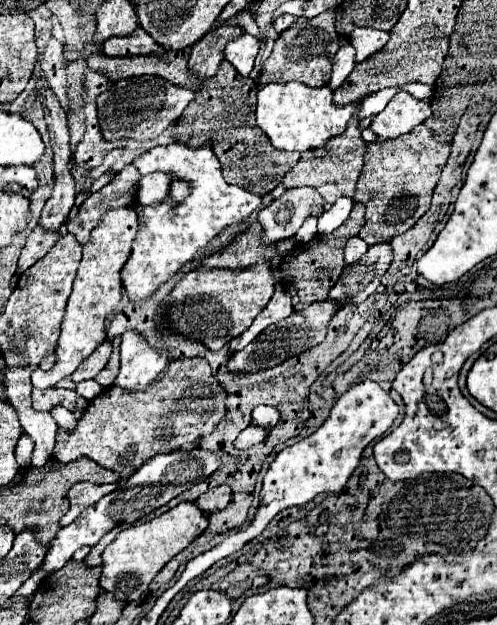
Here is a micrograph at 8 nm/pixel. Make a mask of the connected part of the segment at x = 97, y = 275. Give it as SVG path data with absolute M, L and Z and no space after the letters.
M129 207L109 211L103 217L103 221L93 229L89 241L83 245L83 259L77 269L73 293L67 301L65 317L61 323L59 345L55 349L57 363L49 373L45 371L31 373L33 387L39 387L39 389L53 387L63 377L69 377L79 367L79 363L87 359L95 351L95 347L107 339L105 321L107 321L107 315L113 313L121 301L121 293L123 293L121 269L125 261L129 259L135 233L137 233L137 213Z

